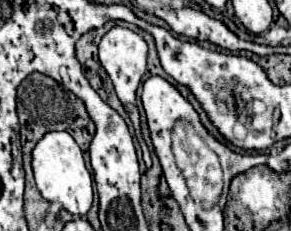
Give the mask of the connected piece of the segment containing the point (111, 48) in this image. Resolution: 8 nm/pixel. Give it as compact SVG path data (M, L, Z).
M114 26L114 28L108 30L106 36L102 38L102 42L100 42L100 46L98 46L98 54L100 54L100 64L102 64L104 70L108 72L110 80L112 80L112 84L114 84L114 90L116 90L116 94L118 94L122 106L124 106L126 112L128 112L128 116L134 128L135 137L142 150L143 160L149 169L152 166L151 153L142 137L140 114L138 108L136 108L136 90L138 90L140 80L142 80L142 76L144 76L144 72L146 72L148 46L146 46L146 42L144 42L138 34L134 34L132 30L122 28L122 26Z

